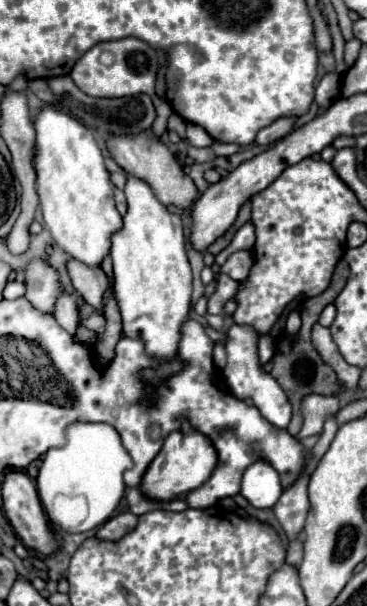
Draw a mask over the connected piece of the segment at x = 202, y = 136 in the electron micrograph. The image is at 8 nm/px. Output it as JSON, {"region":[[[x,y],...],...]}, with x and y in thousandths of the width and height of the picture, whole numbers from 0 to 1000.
{"region":[[[510,203],[510,229],[526,243],[575,243],[580,239],[580,229],[569,226],[569,219],[553,210],[526,206],[526,203]]]}

